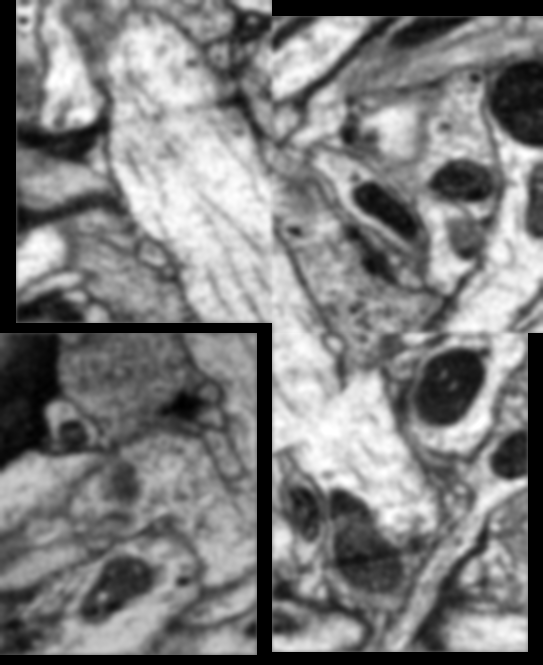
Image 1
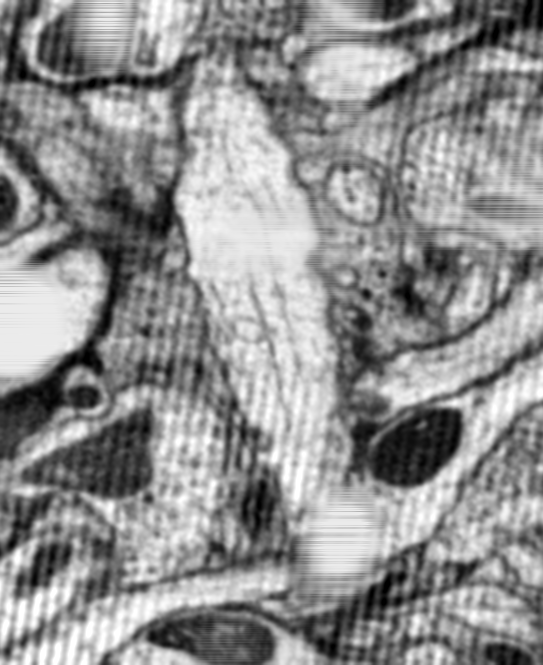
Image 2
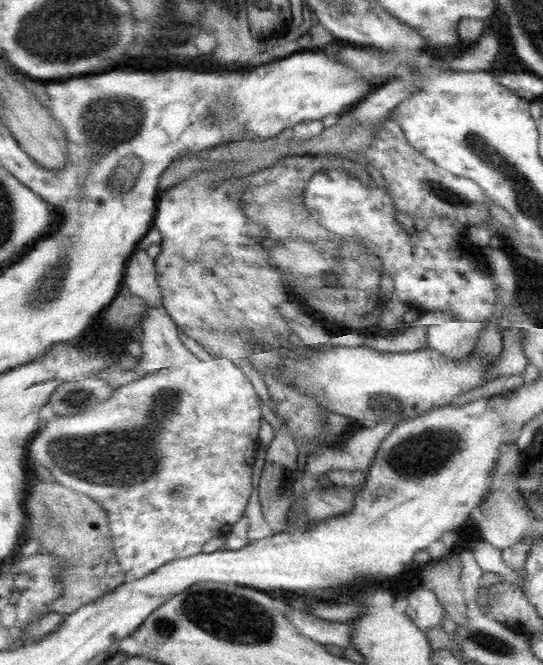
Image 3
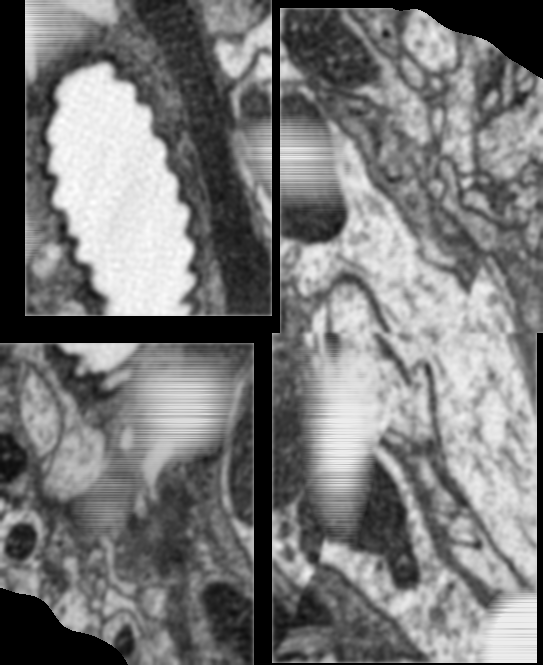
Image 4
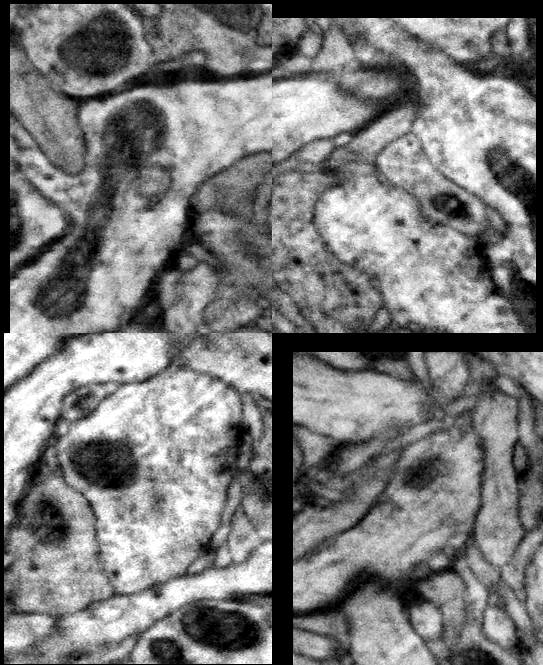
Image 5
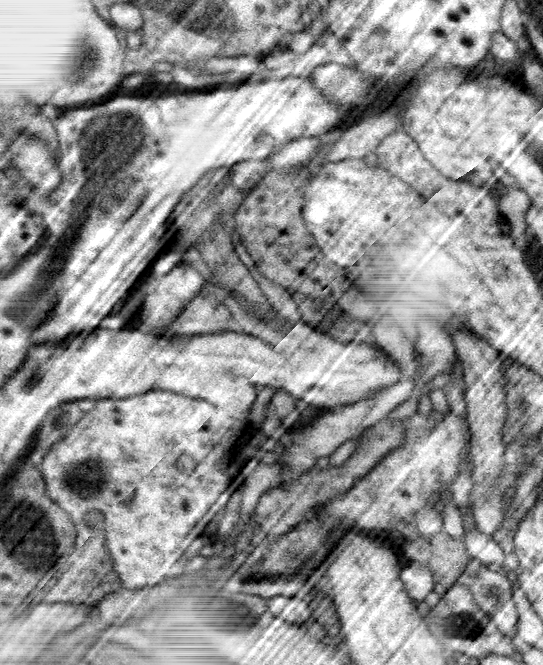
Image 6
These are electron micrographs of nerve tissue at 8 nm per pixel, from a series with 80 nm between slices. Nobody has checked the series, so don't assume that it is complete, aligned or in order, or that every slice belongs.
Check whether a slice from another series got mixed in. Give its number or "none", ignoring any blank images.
4

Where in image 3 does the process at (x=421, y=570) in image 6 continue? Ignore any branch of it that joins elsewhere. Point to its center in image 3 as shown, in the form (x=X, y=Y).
(x=423, y=609)

